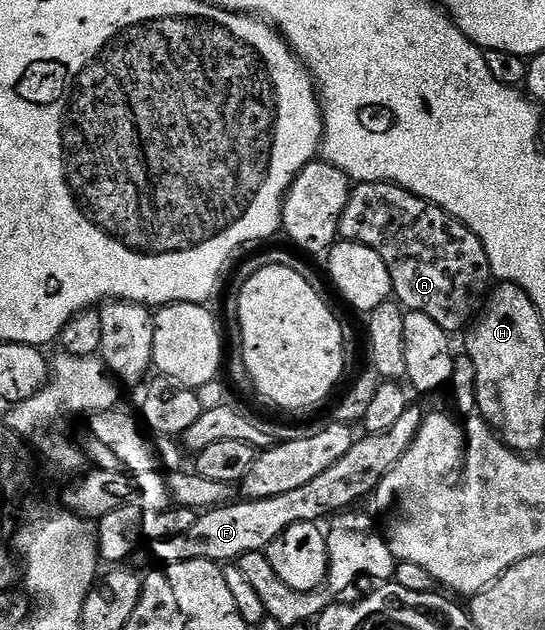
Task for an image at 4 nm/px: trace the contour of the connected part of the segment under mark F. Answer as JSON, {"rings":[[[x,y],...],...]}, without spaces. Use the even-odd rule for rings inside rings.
{"rings":[[[415,405],[408,406],[406,413],[390,429],[385,429],[385,433],[364,434],[356,438],[355,447],[349,449],[349,453],[345,453],[345,457],[341,457],[337,465],[332,465],[315,480],[309,481],[309,485],[300,485],[290,493],[277,493],[277,497],[243,497],[240,498],[240,503],[232,501],[224,503],[221,507],[212,507],[200,513],[197,521],[193,521],[193,525],[186,533],[164,539],[152,538],[152,557],[159,565],[194,559],[204,559],[210,563],[223,565],[228,561],[239,560],[245,553],[266,552],[271,542],[281,537],[281,533],[285,533],[289,525],[319,523],[323,518],[326,520],[336,513],[354,508],[358,504],[355,502],[374,493],[385,473],[389,473],[389,469],[393,469],[393,465],[397,465],[397,461],[405,457],[409,445],[413,445],[413,437],[417,437],[424,418],[425,411]]]}

